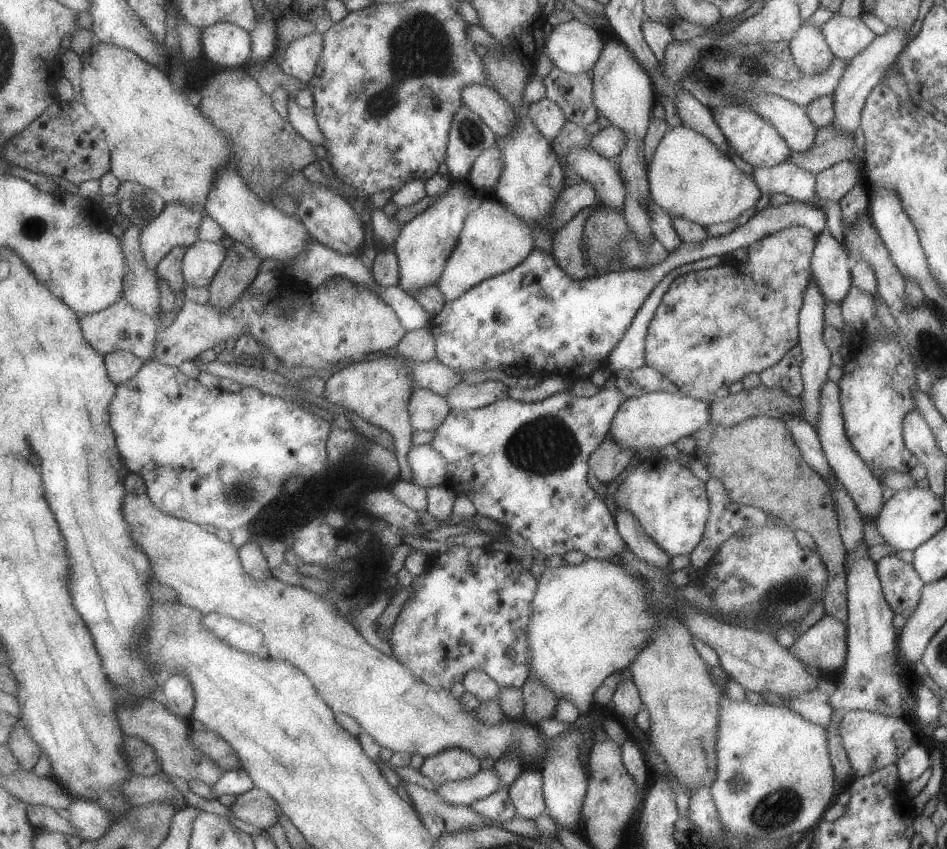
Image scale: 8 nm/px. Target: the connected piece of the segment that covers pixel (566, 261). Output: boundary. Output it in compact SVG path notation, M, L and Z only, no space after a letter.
M594 207L584 210L562 227L554 237L554 250L560 266L569 272L576 280L588 277L584 254L584 227L587 218L596 210Z

